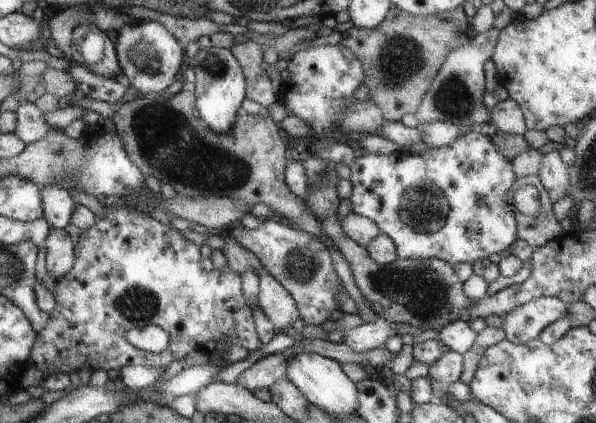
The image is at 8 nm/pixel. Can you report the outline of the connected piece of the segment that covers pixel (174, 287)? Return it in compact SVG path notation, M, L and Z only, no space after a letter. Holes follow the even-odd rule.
M103 206L103 209L104 216L95 216L97 220L93 226L81 231L79 240L74 244L75 262L71 272L56 282L55 310L49 315L47 328L37 334L36 344L32 347L34 365L41 372L69 375L83 367L92 372L108 372L125 364L167 368L174 361L186 358L189 350L207 351L217 342L245 347L250 353L261 348L240 273L228 265L205 272L201 268L200 246L181 238L179 231L127 206ZM147 325L157 325L169 334L169 346L163 352L145 352L127 342L125 334L129 330Z

